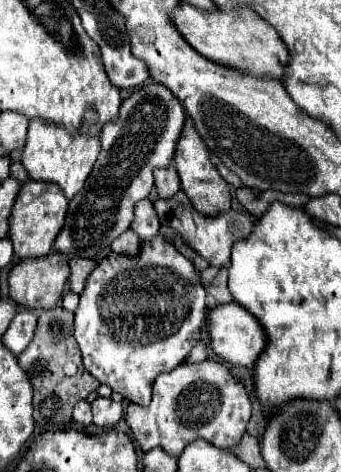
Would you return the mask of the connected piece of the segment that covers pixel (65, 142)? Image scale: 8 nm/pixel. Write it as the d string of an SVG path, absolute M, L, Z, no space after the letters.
M34 118L28 126L28 138L22 152L22 164L32 180L50 182L60 186L64 196L72 200L86 184L88 174L92 172L92 166L100 154L100 138L98 136L86 136L86 134L68 134L60 126L44 124L42 120Z

